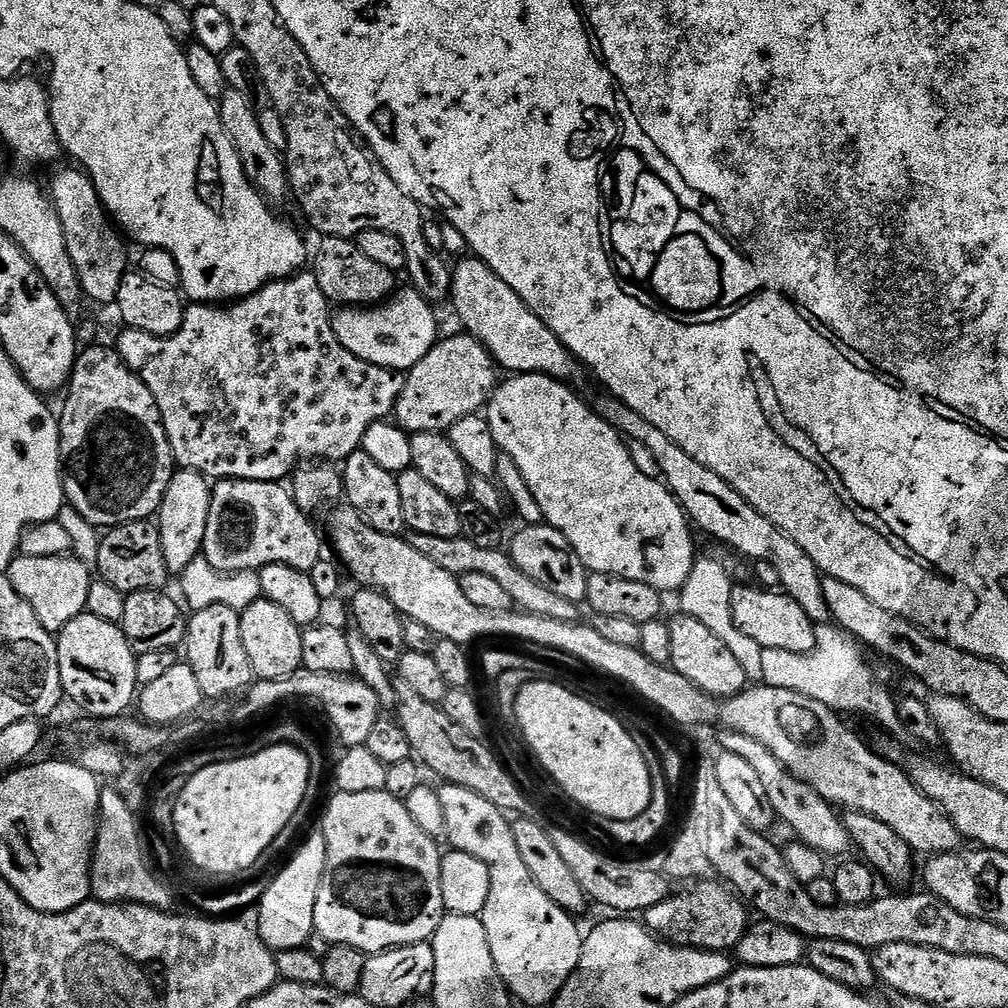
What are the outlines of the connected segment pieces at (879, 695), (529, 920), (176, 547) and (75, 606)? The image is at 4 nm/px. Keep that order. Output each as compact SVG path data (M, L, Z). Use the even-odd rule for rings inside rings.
M831 623L820 624L815 630L815 649L808 653L796 655L793 651L764 648L762 682L765 687L794 690L814 698L835 712L867 714L894 737L905 739L907 732L902 726L897 699L878 684L863 654L859 643L845 630Z
M444 784L439 793L446 812L447 843L455 851L474 854L490 870L490 898L479 918L485 924L497 974L517 1001L551 1005L578 966L584 945L582 928L580 932L572 921L573 913L555 904L530 878L530 870L518 854L509 817L498 806L457 784Z
M189 468L173 471L170 486L160 503L158 527L162 538L162 558L166 558L169 573L179 574L190 566L190 562L199 559L204 550L206 538L206 518L210 512L210 498L213 485L207 476Z
M17 555L12 565L6 570L8 581L14 586L14 590L18 590L18 594L26 602L30 602L30 606L34 610L34 614L38 618L38 622L42 622L44 629L50 633L58 634L66 625L74 618L85 615L84 607L86 606L86 594L90 594L90 586L92 585L94 576L88 568L80 560L75 560L75 555L55 556L54 558L26 558Z

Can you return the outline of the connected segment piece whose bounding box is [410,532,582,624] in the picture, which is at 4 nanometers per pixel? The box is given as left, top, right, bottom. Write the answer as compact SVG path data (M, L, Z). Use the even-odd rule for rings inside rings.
M412 532L410 542L414 546L414 550L418 550L418 554L426 554L426 558L430 558L430 562L442 566L442 570L446 570L452 576L459 578L466 574L486 574L490 578L494 578L494 582L502 585L502 590L506 590L513 605L521 612L529 612L535 616L554 618L558 622L570 622L571 624L577 623L581 619L581 605L566 602L566 598L553 594L551 590L546 590L546 586L534 582L534 578L530 578L530 574L522 574L522 570L518 570L518 566L512 561L512 557L507 551L500 548L486 550L482 546L474 546L474 542L466 542L461 535L454 538L434 538L434 534Z

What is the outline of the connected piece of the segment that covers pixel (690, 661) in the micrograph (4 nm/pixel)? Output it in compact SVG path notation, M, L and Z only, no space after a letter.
M676 614L668 620L670 626L670 658L671 668L682 678L690 678L694 686L698 686L708 696L723 698L725 696L736 696L739 692L749 687L750 681L746 670L742 670L741 664L730 654L726 642L722 638L717 638L712 631L698 618L690 618L683 614Z

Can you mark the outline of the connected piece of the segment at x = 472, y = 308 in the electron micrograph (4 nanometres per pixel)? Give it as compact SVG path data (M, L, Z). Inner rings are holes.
M464 258L457 264L460 265L455 265L452 274L450 304L456 307L457 318L468 327L465 329L487 348L497 365L503 371L505 368L505 373L538 372L554 380L572 382L582 372L568 347L544 325L542 318L528 309L526 302L522 302L510 286L506 286L506 282L502 282L502 278L498 278L498 274L494 274L494 270L490 270L490 266L475 258Z

